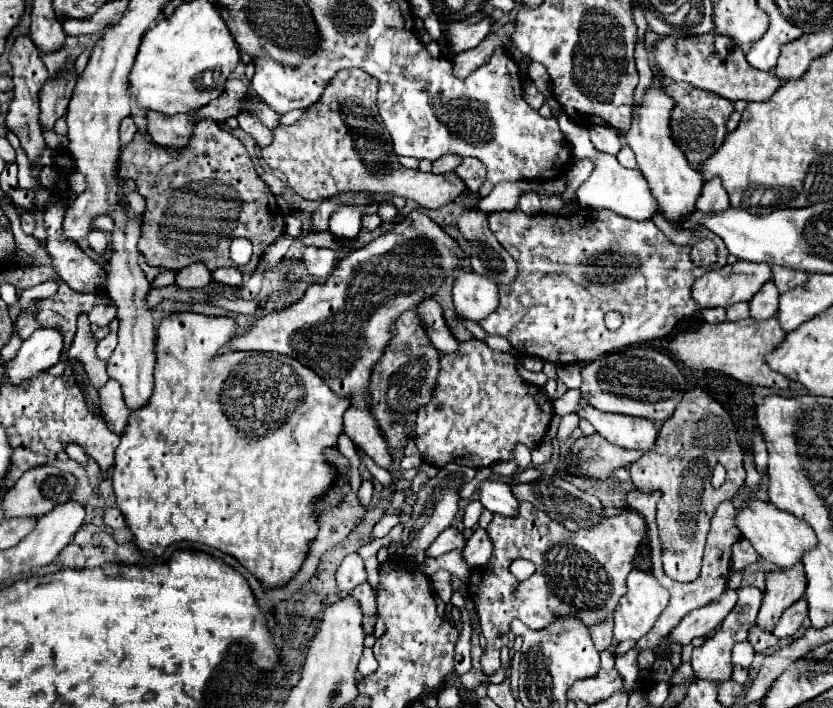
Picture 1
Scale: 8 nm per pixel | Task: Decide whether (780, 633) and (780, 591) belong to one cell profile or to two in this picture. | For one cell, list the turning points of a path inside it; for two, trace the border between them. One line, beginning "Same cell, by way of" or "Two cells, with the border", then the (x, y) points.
Two cells, with the border (770, 632), (770, 628), (777, 624), (778, 618), (781, 618), (782, 612), (786, 611), (799, 599), (804, 598)

